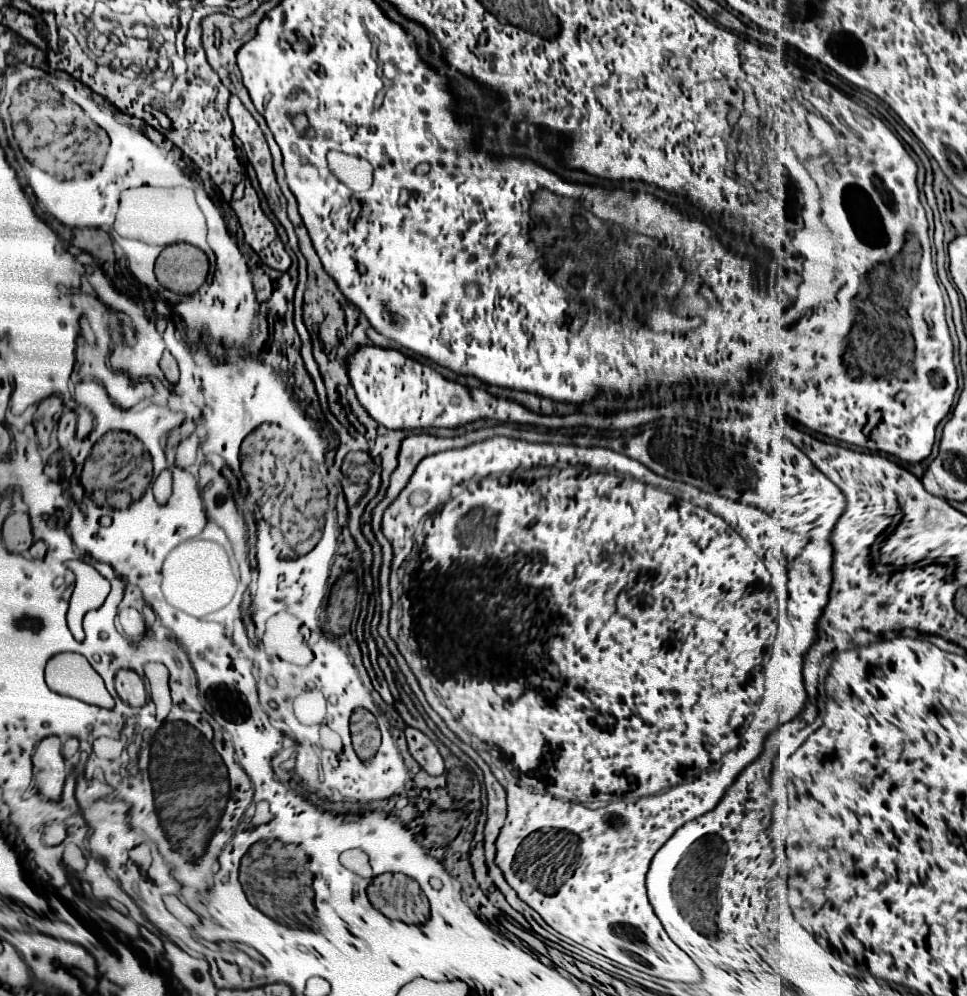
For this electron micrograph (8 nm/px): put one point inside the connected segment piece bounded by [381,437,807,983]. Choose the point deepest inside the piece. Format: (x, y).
(584, 556)

